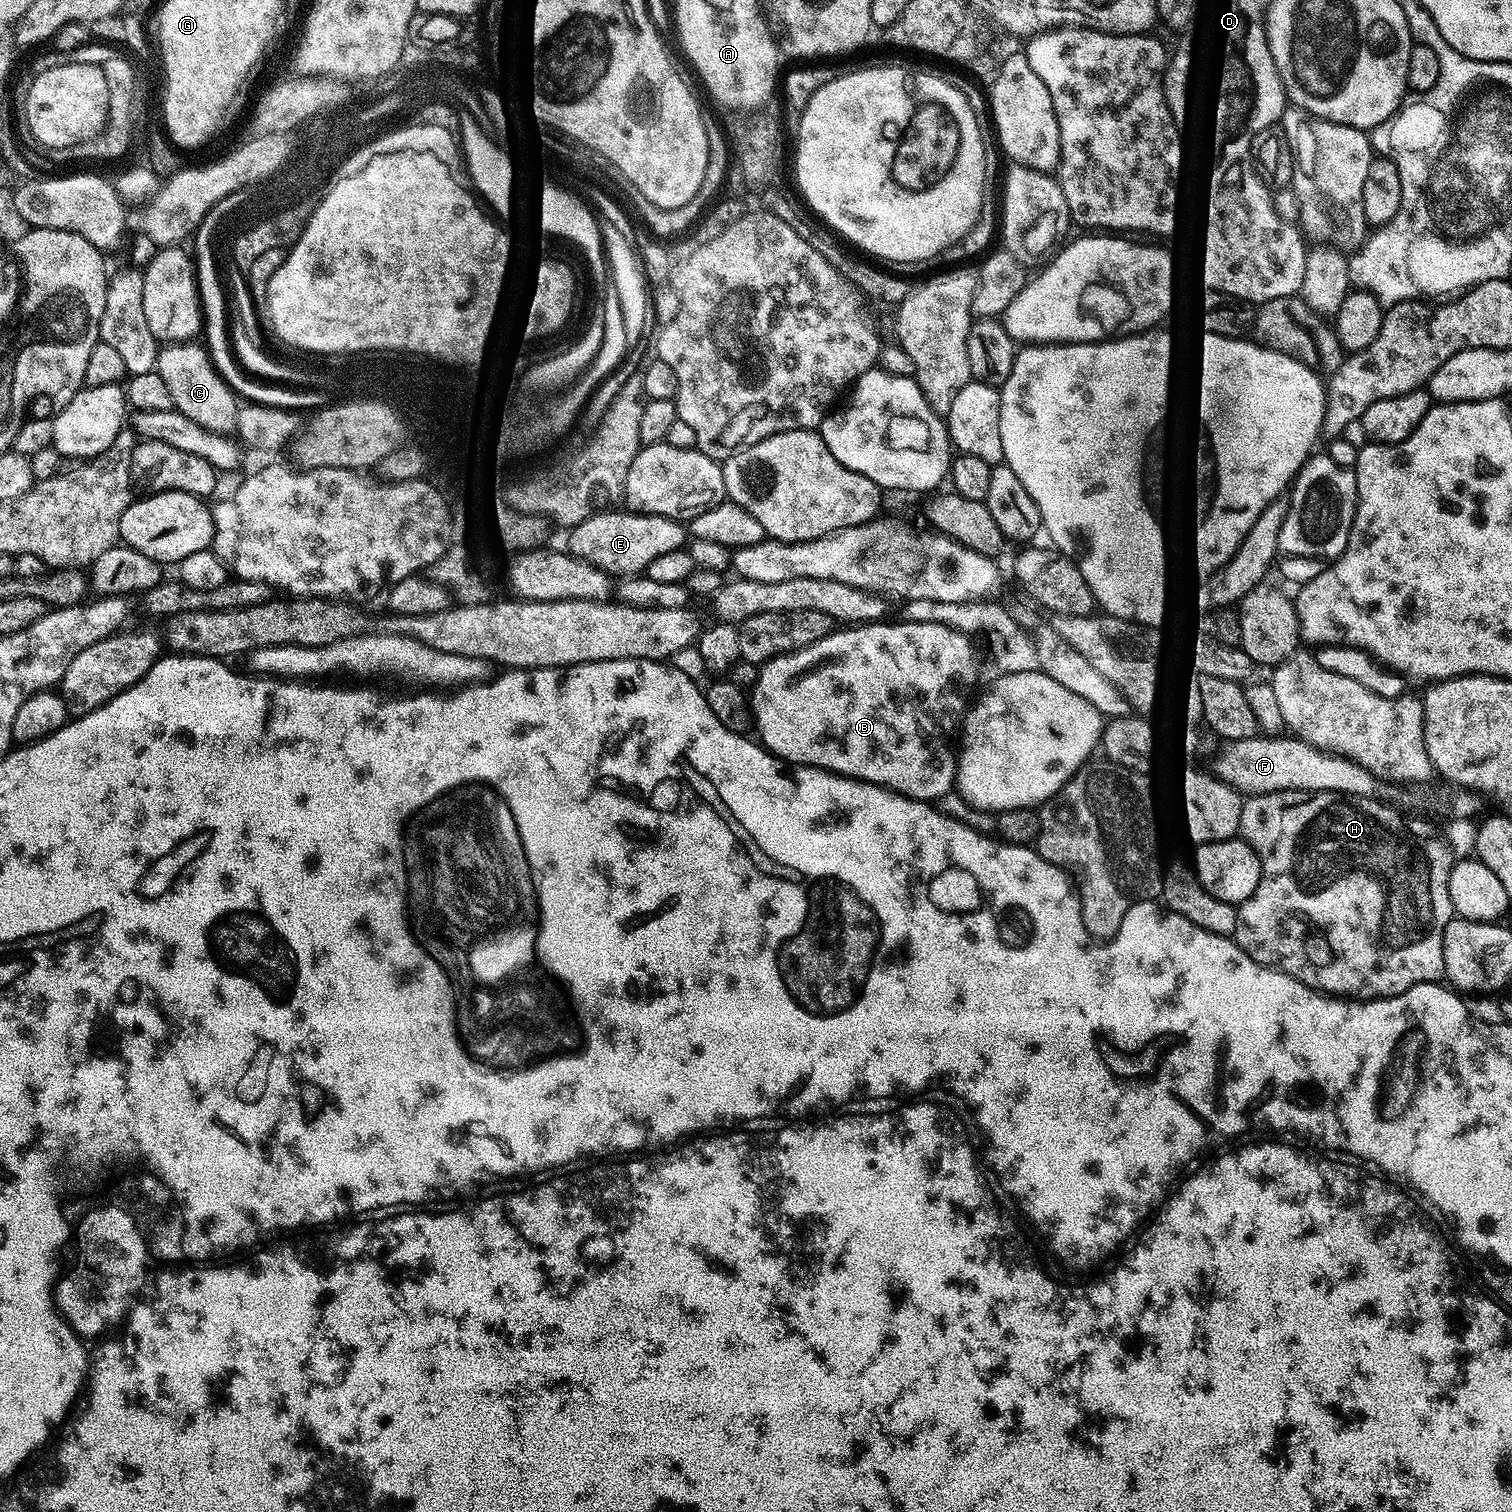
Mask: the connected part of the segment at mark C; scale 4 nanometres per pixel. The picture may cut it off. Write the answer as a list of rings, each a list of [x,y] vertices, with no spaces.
[[[196,342],[178,343],[178,378],[176,378],[176,394],[170,394],[172,407],[177,412],[186,414],[190,422],[198,422],[198,426],[206,426],[206,430],[232,434],[237,431],[237,420],[241,405],[232,387],[220,377],[220,371],[212,364],[207,347]]]

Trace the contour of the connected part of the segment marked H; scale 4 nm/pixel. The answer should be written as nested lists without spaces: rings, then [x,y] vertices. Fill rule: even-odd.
[[[1262,792],[1252,794],[1244,800],[1242,806],[1242,818],[1240,819],[1239,835],[1260,855],[1261,863],[1265,867],[1267,875],[1260,881],[1258,890],[1254,890],[1254,894],[1248,900],[1244,900],[1239,906],[1240,921],[1234,933],[1234,939],[1237,946],[1246,954],[1250,954],[1250,958],[1254,958],[1254,962],[1258,962],[1267,968],[1273,968],[1279,972],[1285,972],[1290,978],[1294,978],[1298,982],[1302,982],[1306,986],[1315,988],[1317,992],[1323,992],[1329,996],[1338,996],[1341,998],[1355,998],[1358,1000],[1381,1000],[1387,996],[1397,996],[1406,990],[1410,990],[1419,984],[1434,984],[1444,976],[1444,959],[1442,958],[1442,940],[1446,934],[1446,926],[1454,919],[1452,911],[1452,903],[1450,902],[1450,870],[1454,863],[1454,855],[1452,856],[1452,848],[1436,833],[1436,828],[1432,824],[1427,824],[1424,820],[1411,820],[1408,816],[1403,816],[1400,812],[1395,812],[1388,805],[1388,802],[1381,802],[1376,798],[1362,798],[1361,796],[1347,796],[1341,792]]]

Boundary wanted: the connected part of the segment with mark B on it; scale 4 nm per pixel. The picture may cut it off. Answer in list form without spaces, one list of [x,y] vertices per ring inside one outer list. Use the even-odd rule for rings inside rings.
[[[913,620],[888,623],[840,626],[802,650],[759,665],[760,673],[750,689],[755,735],[773,756],[793,766],[816,765],[823,772],[873,784],[906,799],[936,802],[932,800],[947,797],[956,783],[954,741],[961,731],[972,687],[980,676],[976,652],[969,637],[945,624]],[[792,688],[824,688],[820,700],[804,708],[802,720],[800,712],[792,712],[796,710],[792,708]],[[804,718],[812,718],[813,726],[808,726]],[[814,718],[820,720],[819,729],[814,726]],[[818,735],[820,744],[808,744]]]

